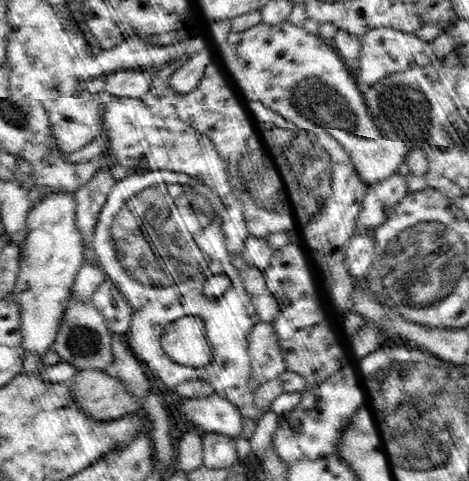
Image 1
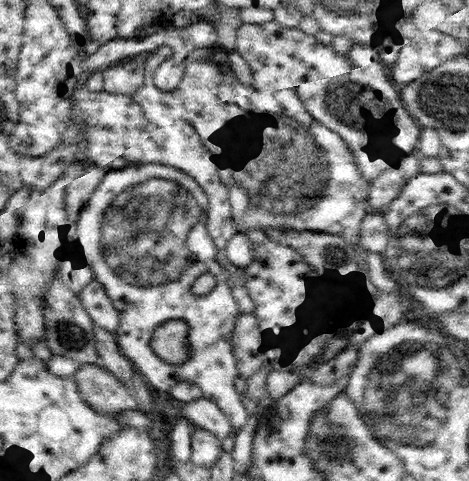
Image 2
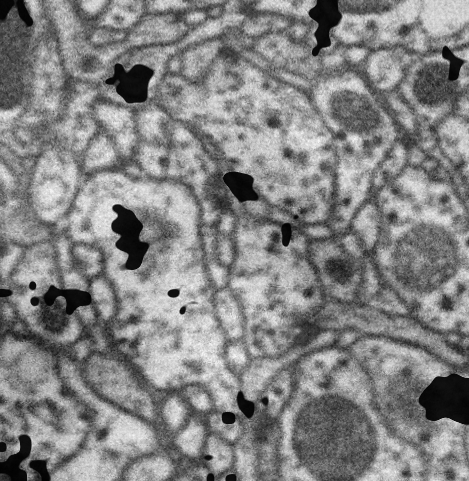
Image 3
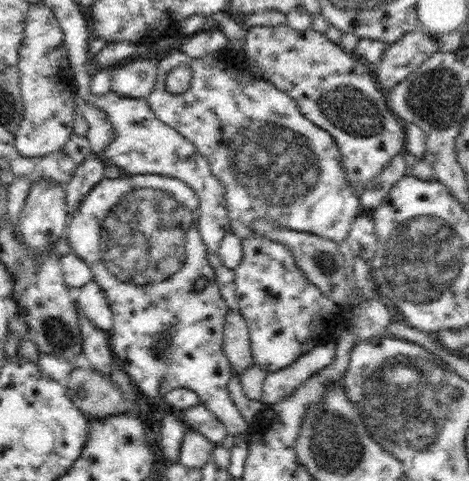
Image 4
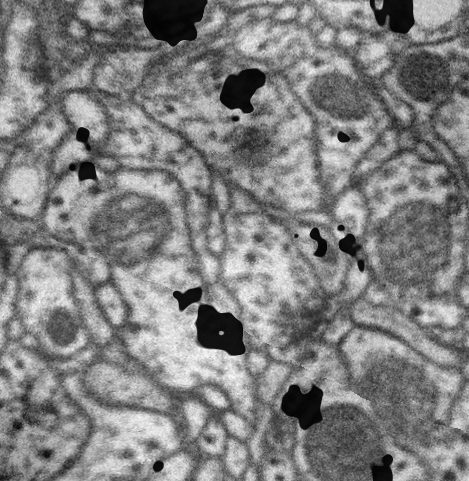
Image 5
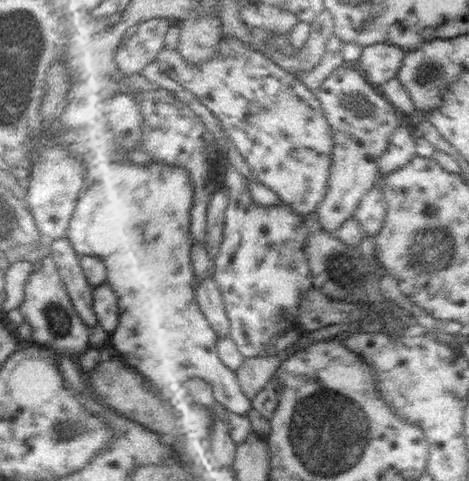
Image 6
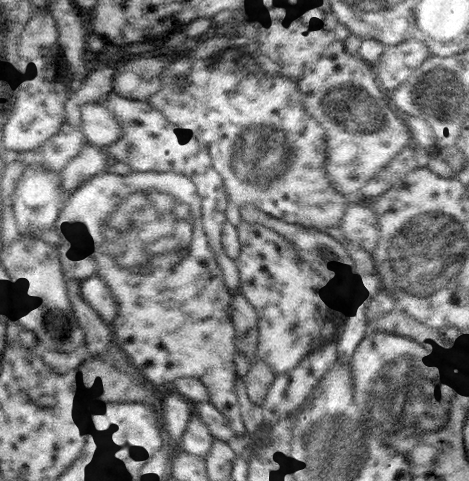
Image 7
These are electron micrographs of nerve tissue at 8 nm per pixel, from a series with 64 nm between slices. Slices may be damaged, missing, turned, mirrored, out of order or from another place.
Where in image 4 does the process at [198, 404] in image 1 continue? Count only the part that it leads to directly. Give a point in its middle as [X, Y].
[199, 418]

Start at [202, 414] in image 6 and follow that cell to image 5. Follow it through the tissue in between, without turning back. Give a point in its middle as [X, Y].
[213, 442]

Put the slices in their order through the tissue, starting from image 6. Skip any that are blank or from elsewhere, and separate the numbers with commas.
6, 3, 5, 7, 4, 2, 1

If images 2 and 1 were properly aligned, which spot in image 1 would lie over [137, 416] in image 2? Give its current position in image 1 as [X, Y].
[142, 418]

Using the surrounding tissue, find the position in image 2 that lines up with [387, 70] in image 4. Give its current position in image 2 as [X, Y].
[399, 69]

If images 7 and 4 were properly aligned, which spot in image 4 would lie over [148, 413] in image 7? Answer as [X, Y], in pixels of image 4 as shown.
[143, 425]

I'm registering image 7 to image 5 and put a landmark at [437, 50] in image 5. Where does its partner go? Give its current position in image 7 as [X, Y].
[451, 63]

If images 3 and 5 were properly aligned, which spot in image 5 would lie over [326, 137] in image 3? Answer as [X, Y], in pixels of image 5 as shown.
[308, 121]

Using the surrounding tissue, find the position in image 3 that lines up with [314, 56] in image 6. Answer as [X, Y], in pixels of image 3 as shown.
[311, 60]

